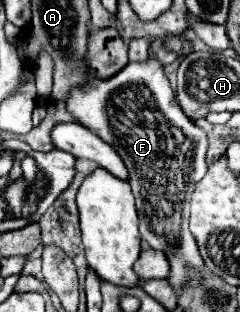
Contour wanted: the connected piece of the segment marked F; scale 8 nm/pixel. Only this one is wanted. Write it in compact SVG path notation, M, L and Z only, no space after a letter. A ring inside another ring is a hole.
M148 60L144 64L130 62L116 76L108 80L96 78L92 80L92 84L76 86L72 88L72 92L68 92L66 108L82 126L86 126L94 134L98 134L104 142L108 142L118 152L118 156L124 160L128 168L128 182L136 196L140 234L152 248L164 252L164 256L168 258L168 264L170 264L168 282L172 284L172 288L180 290L180 284L184 284L188 276L200 276L200 272L208 272L204 268L196 240L188 228L190 196L192 196L194 186L204 178L206 168L208 168L206 166L208 140L206 140L204 130L200 130L188 116L184 116L182 108L176 104L170 82L162 72L162 64L156 60ZM180 132L184 134L182 142L180 138L176 138Z

